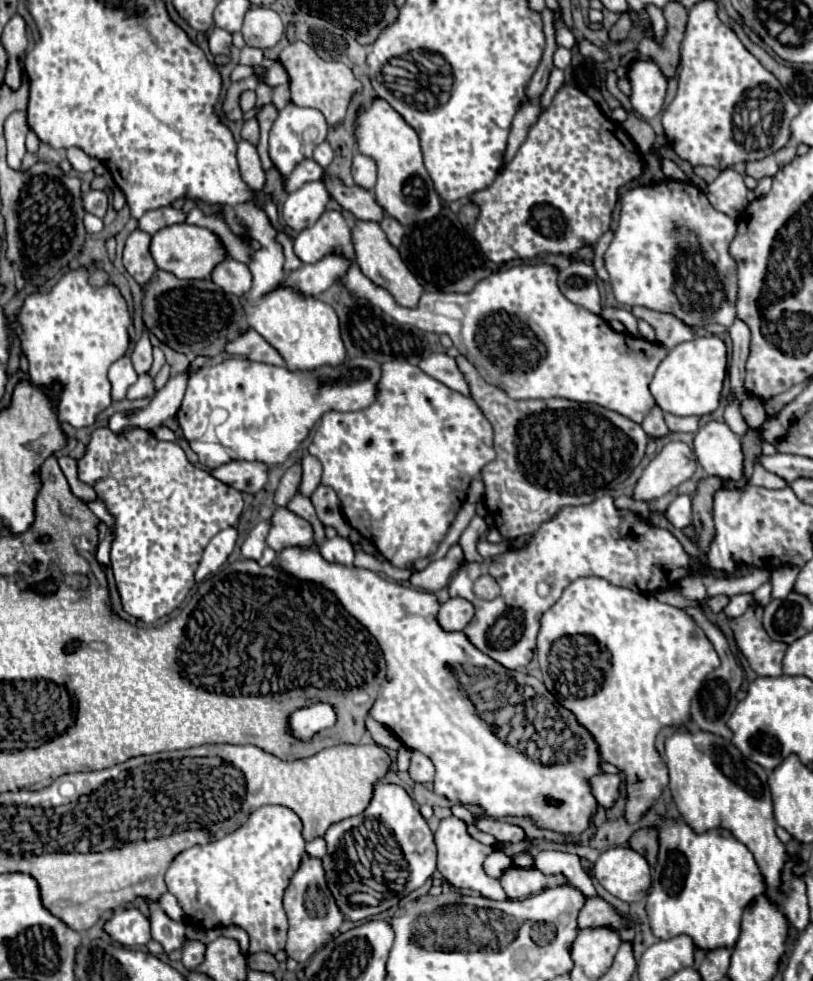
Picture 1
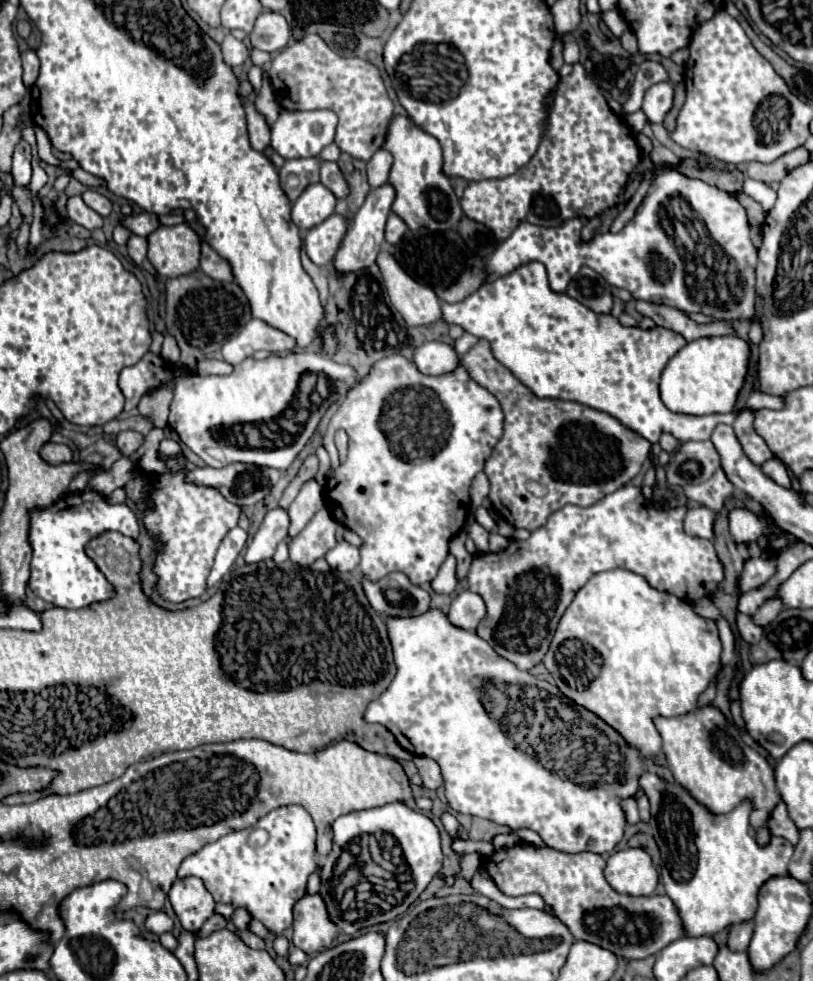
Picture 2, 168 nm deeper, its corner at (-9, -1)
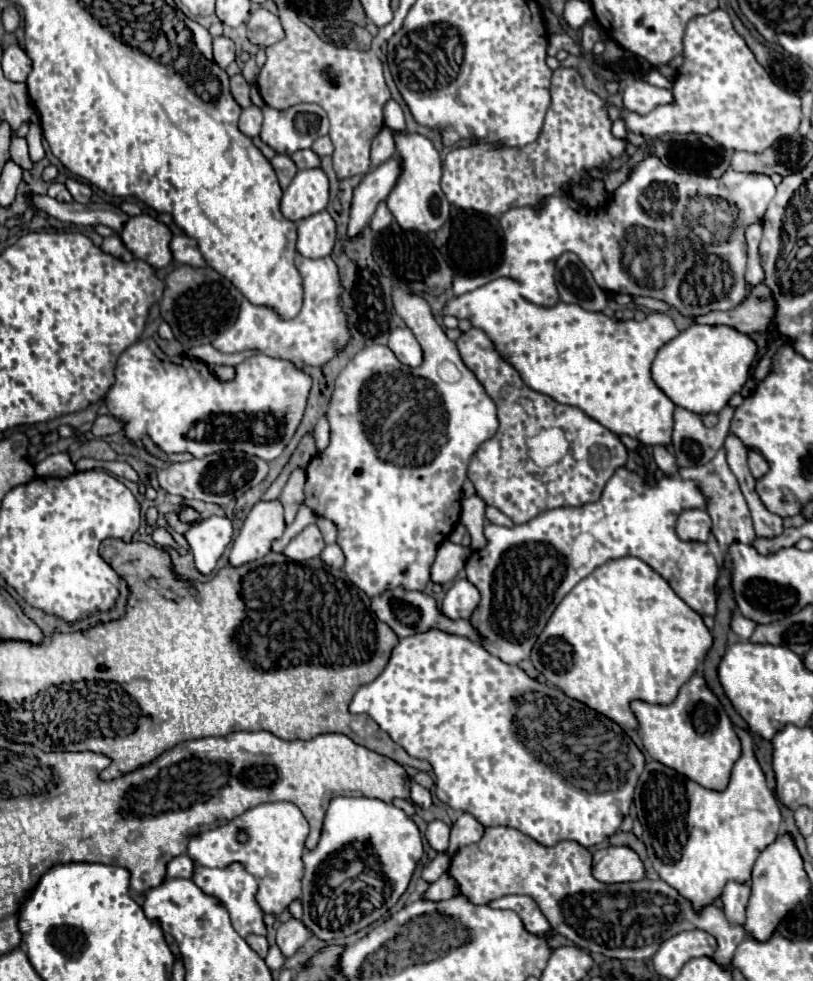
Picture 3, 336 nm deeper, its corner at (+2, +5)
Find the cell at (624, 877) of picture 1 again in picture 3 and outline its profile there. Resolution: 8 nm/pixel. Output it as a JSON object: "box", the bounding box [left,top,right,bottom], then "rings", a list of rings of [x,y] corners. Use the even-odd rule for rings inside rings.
{"box":[593,846,645,882],"rings":[[[609,846],[593,854],[593,876],[599,882],[635,882],[645,876],[637,852],[627,846]]]}

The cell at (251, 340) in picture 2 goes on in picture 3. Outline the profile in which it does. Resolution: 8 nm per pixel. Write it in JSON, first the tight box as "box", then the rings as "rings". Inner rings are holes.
{"box":[213,254,351,368],"rings":[[[301,254],[295,256],[295,262],[297,262],[297,270],[303,278],[301,312],[295,318],[285,320],[285,318],[277,316],[277,312],[273,308],[255,306],[249,300],[243,300],[235,324],[213,340],[215,350],[225,352],[225,354],[243,352],[243,350],[259,350],[267,356],[289,360],[297,368],[305,368],[309,364],[311,364],[311,368],[315,368],[315,366],[323,366],[329,360],[333,360],[339,354],[339,350],[345,348],[345,344],[349,344],[351,332],[349,332],[347,316],[345,316],[343,308],[339,306],[343,288],[341,288],[341,276],[339,276],[337,264],[333,262],[331,256],[311,260]]]}

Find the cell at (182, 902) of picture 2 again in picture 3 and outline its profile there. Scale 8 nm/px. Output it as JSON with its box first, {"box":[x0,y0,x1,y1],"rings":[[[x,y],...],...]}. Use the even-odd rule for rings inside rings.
{"box":[167,854,193,878],"rings":[[[187,854],[173,858],[167,866],[167,878],[191,878],[193,876],[193,860]]]}

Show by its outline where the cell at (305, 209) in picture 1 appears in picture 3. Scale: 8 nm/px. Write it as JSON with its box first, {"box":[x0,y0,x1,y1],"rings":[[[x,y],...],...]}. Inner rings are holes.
{"box":[281,168,329,222],"rings":[[[321,168],[299,170],[289,188],[283,192],[281,212],[287,220],[299,222],[313,216],[329,202],[329,179]]]}

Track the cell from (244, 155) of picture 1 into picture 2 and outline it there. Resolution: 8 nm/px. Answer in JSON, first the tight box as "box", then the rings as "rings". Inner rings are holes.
{"box":[246,104,270,152],"rings":[[[246,104],[246,116],[248,116],[248,134],[250,134],[250,146],[258,152],[264,152],[270,144],[270,128],[254,108],[254,104]]]}

